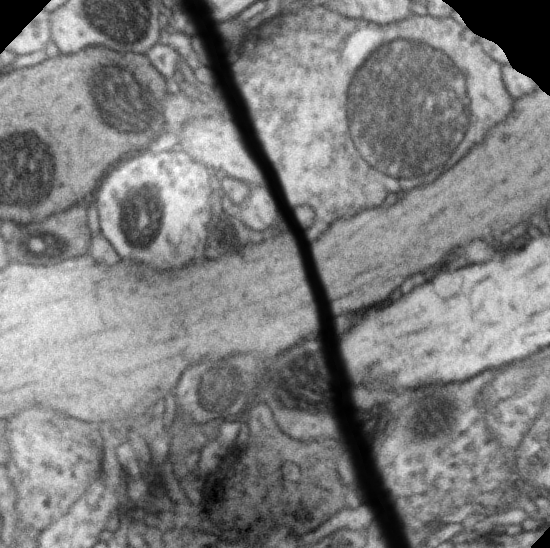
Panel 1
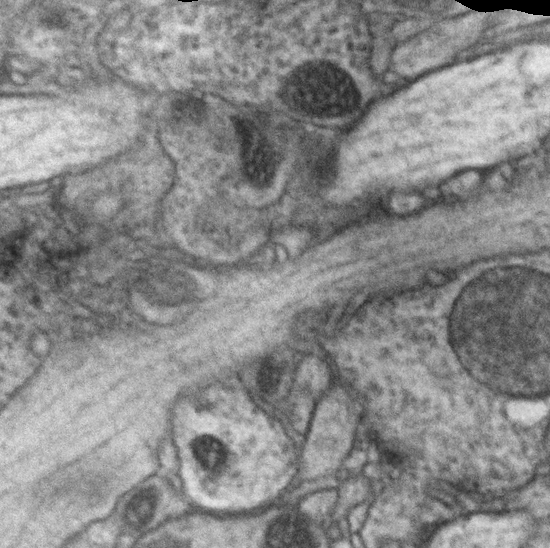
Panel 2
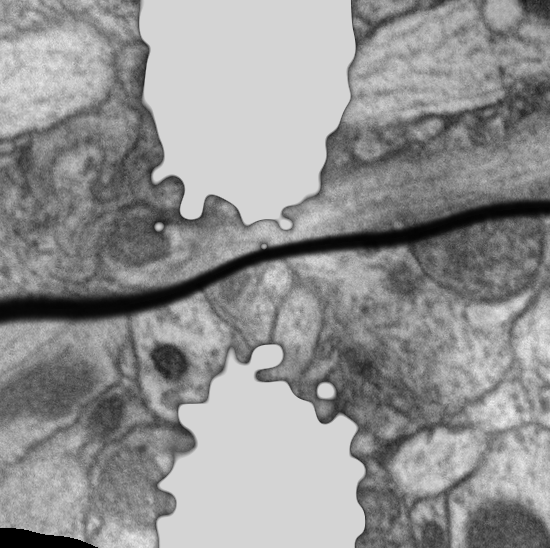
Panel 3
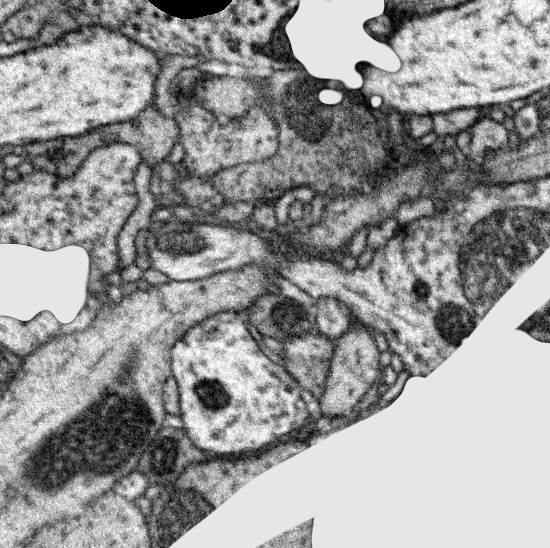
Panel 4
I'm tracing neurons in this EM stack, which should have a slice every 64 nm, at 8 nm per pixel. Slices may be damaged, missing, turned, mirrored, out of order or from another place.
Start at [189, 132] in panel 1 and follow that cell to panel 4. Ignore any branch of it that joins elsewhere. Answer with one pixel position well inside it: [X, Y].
[354, 368]

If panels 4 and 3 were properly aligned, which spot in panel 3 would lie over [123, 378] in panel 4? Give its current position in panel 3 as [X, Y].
[76, 329]

